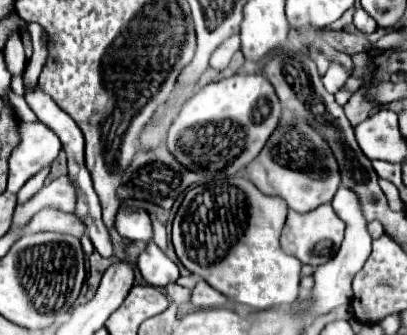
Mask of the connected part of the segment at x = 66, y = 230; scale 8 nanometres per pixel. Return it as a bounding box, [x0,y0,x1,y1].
[26,211,84,237]

